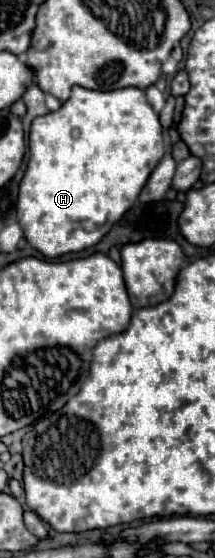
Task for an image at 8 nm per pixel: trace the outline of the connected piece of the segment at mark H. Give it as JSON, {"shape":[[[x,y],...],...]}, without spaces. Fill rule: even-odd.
{"shape":[[[74,86],[70,98],[60,106],[60,110],[32,120],[28,146],[30,158],[20,182],[16,206],[18,222],[26,232],[28,244],[48,258],[80,252],[98,244],[100,238],[126,214],[126,210],[132,208],[150,172],[164,156],[162,124],[158,114],[148,104],[144,90],[134,86],[112,92]]]}

